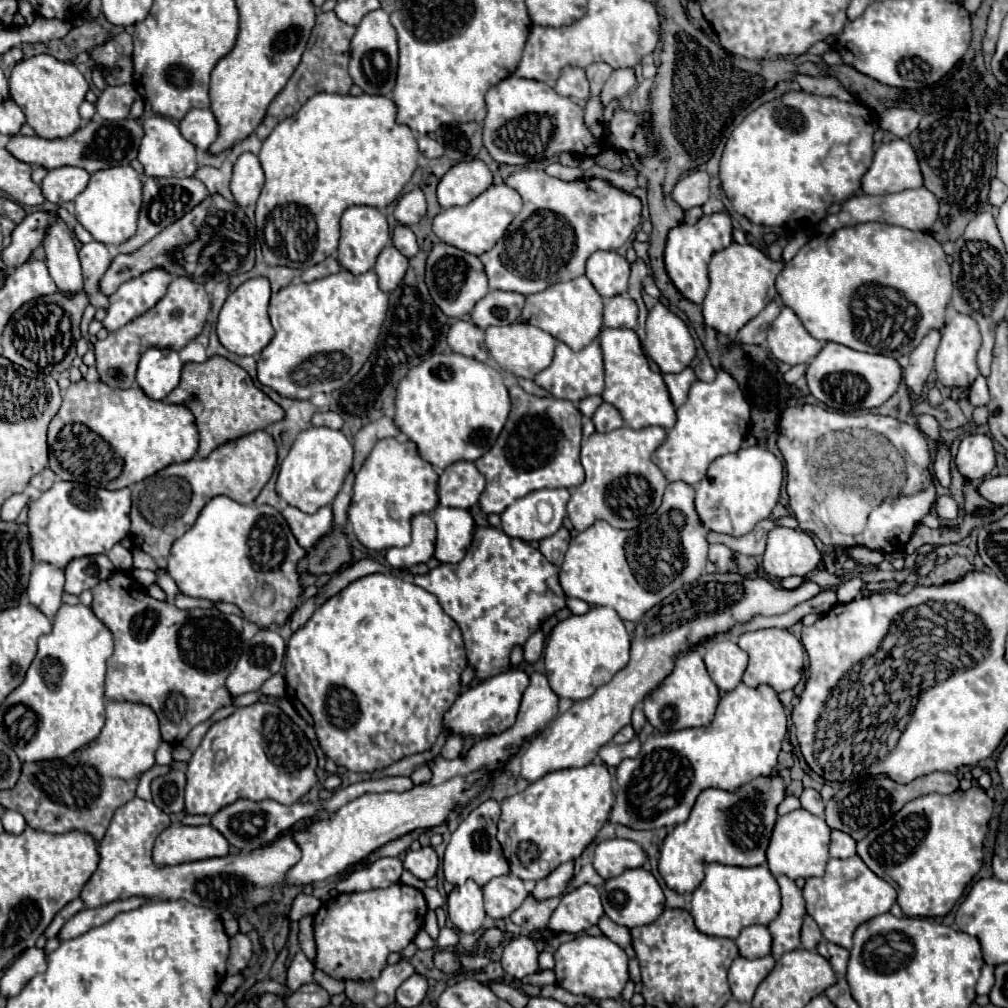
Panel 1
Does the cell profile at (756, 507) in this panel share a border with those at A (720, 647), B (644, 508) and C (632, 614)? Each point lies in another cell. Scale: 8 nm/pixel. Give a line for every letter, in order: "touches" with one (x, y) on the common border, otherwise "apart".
A: apart
B: apart
C: touches (696, 511)

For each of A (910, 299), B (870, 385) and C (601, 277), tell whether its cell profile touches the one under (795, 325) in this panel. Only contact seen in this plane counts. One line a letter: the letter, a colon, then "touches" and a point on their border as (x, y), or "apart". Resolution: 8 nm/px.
A: touches (802, 323)
B: touches (817, 354)
C: apart

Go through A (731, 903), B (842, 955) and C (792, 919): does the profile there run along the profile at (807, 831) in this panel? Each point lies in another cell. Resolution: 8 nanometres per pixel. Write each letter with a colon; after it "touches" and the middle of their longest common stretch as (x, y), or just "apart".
A: touches (770, 871)
B: apart
C: touches (785, 876)

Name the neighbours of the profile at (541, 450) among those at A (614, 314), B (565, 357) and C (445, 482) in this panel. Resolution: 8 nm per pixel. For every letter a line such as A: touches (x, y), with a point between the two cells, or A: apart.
A: apart
B: touches (563, 399)
C: touches (484, 480)

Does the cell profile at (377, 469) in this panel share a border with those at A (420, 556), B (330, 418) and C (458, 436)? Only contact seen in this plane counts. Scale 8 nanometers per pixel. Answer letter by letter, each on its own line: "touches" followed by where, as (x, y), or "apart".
A: touches (410, 533)
B: apart
C: touches (421, 455)

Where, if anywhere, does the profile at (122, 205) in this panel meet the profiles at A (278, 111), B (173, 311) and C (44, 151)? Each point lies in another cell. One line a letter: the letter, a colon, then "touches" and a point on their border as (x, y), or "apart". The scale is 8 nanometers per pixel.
A: apart
B: apart
C: touches (110, 166)

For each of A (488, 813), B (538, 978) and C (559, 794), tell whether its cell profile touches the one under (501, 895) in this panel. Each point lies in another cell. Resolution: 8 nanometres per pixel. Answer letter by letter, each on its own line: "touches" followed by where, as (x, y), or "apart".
A: touches (494, 877)
B: apart
C: touches (519, 877)

